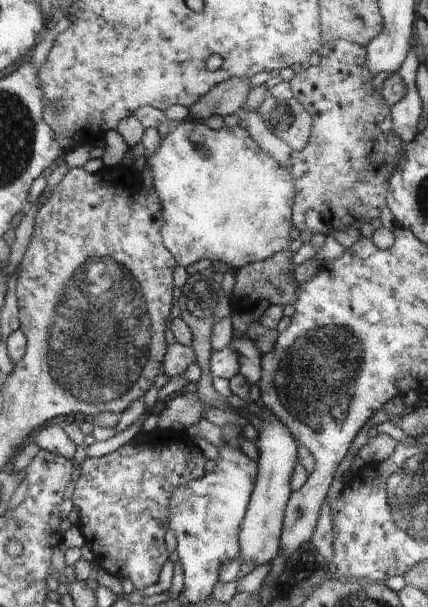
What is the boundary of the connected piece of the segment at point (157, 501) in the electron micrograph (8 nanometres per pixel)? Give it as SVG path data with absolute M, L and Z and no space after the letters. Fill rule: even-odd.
M178 427L170 428L166 432L155 430L150 434L138 433L136 437L124 446L118 448L118 450L101 457L88 457L84 459L82 466L80 466L80 477L75 484L71 499L74 506L78 508L79 518L77 522L80 524L80 530L84 535L86 544L94 554L92 563L100 569L104 568L108 574L117 576L119 579L128 578L135 589L143 590L146 587L150 587L150 584L156 584L156 582L158 582L158 574L160 574L164 562L168 560L168 550L166 550L166 546L164 546L164 532L168 530L166 524L170 522L170 501L172 500L173 494L177 492L179 486L184 486L186 482L204 476L204 462L206 462L206 460L204 460L202 452L198 450L198 446L194 444L194 441L195 439L193 437L190 437L186 431Z

